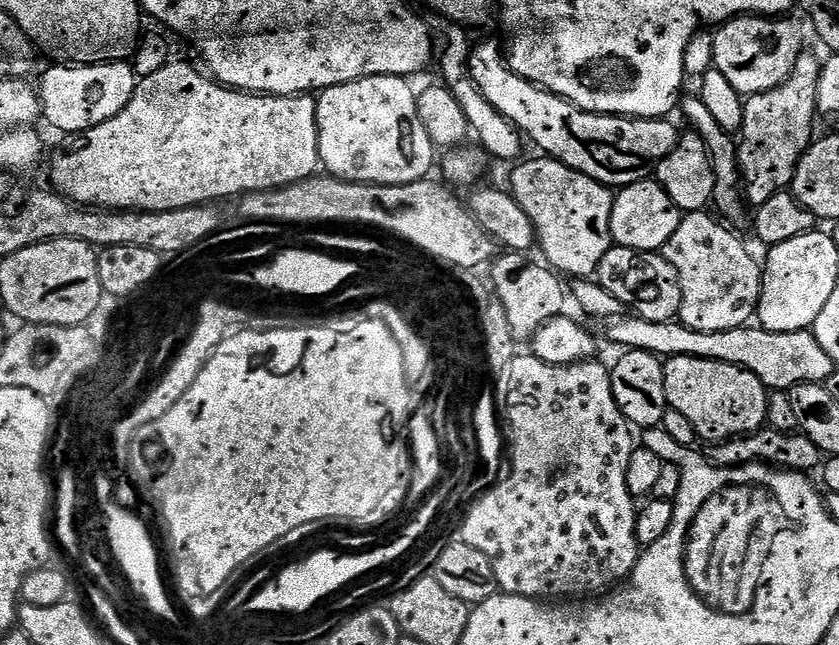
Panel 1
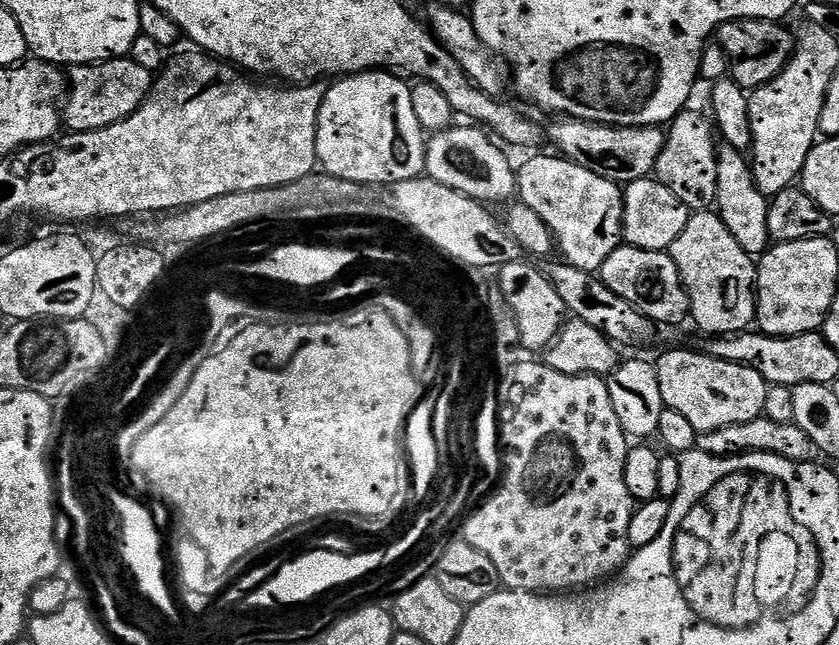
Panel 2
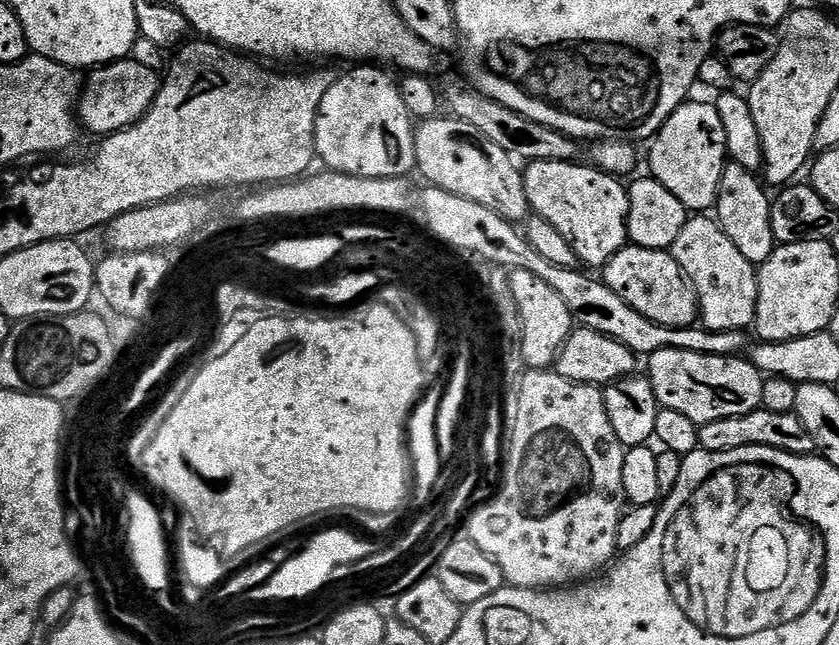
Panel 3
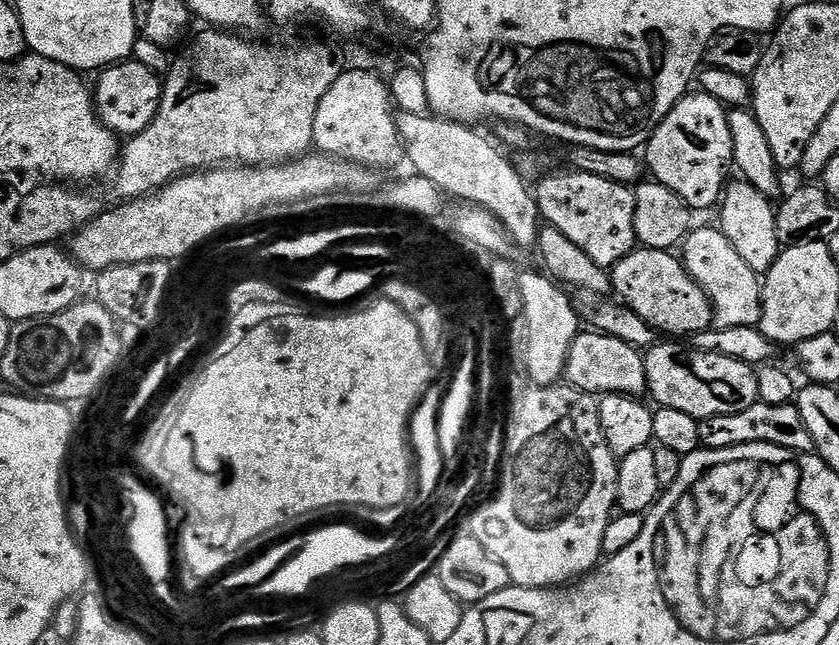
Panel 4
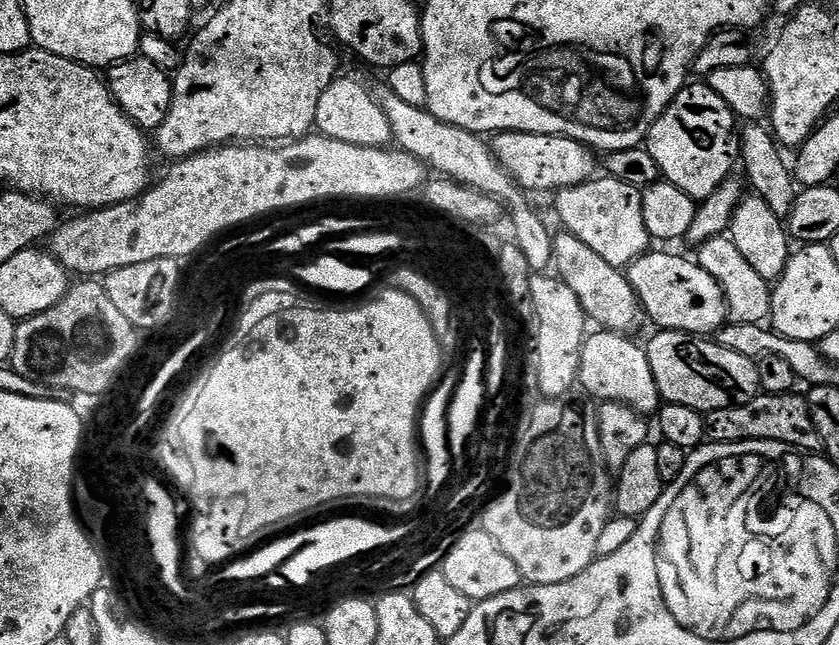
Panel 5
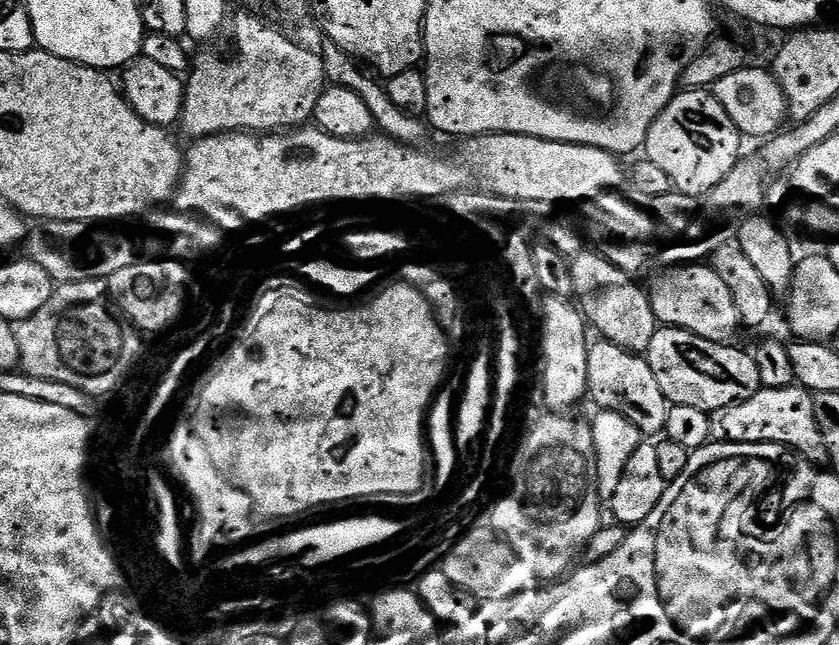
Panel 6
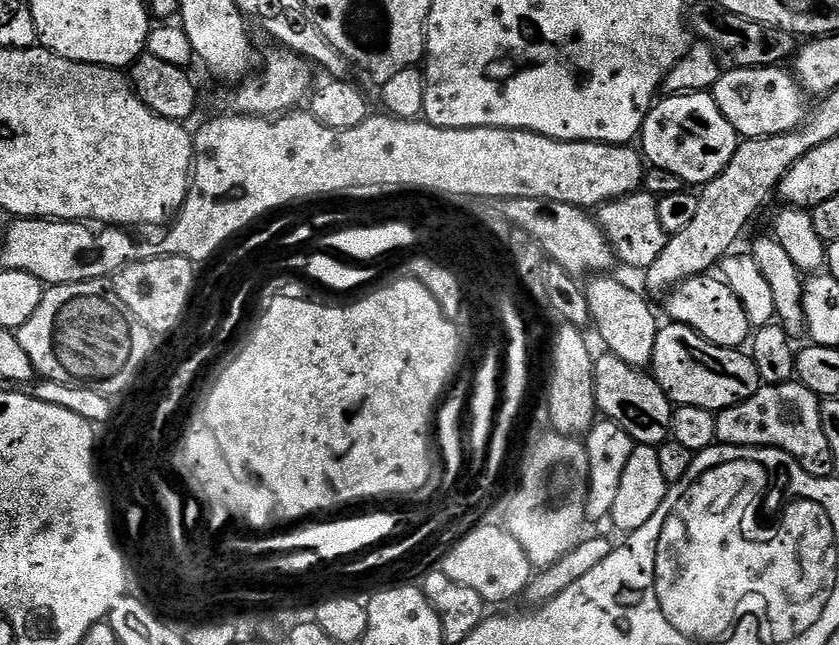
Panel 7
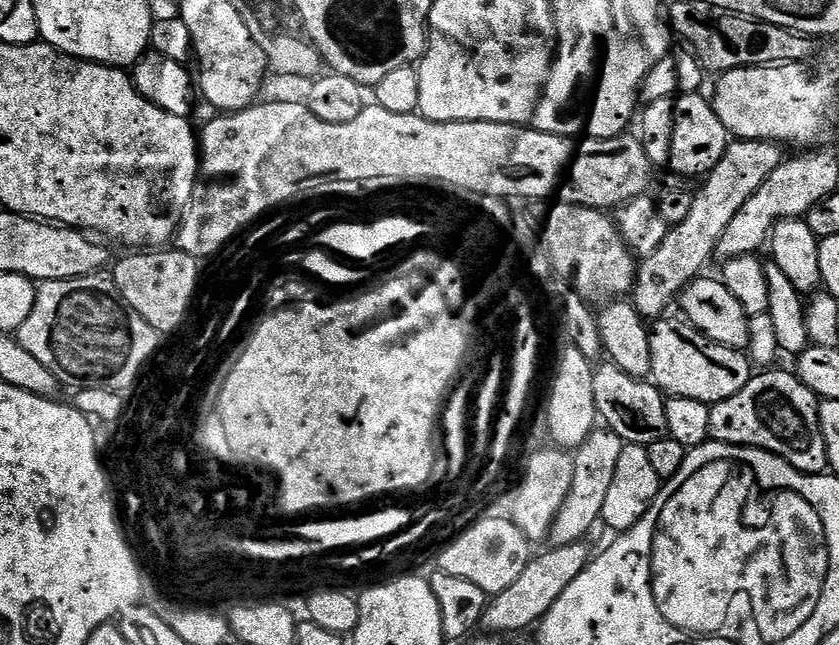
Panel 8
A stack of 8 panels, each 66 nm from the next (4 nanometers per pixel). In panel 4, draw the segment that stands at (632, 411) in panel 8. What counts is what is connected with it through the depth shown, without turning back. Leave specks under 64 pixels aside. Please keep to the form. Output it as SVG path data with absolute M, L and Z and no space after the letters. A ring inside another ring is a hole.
M581 331L568 351L566 380L572 387L580 388L583 392L609 392L612 398L643 397L648 391L644 352L622 342L622 338L608 336L605 332Z

